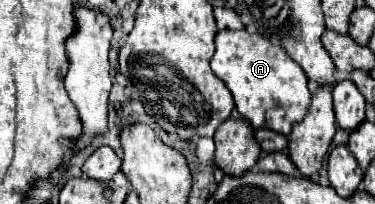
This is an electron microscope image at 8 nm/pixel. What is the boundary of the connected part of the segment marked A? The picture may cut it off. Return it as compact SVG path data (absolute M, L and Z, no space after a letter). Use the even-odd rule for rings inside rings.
M246 29L218 31L216 53L210 61L210 69L230 89L236 111L254 129L272 129L288 135L296 121L302 121L308 113L310 91L306 73L296 65L280 45L272 45L262 35L252 35Z

